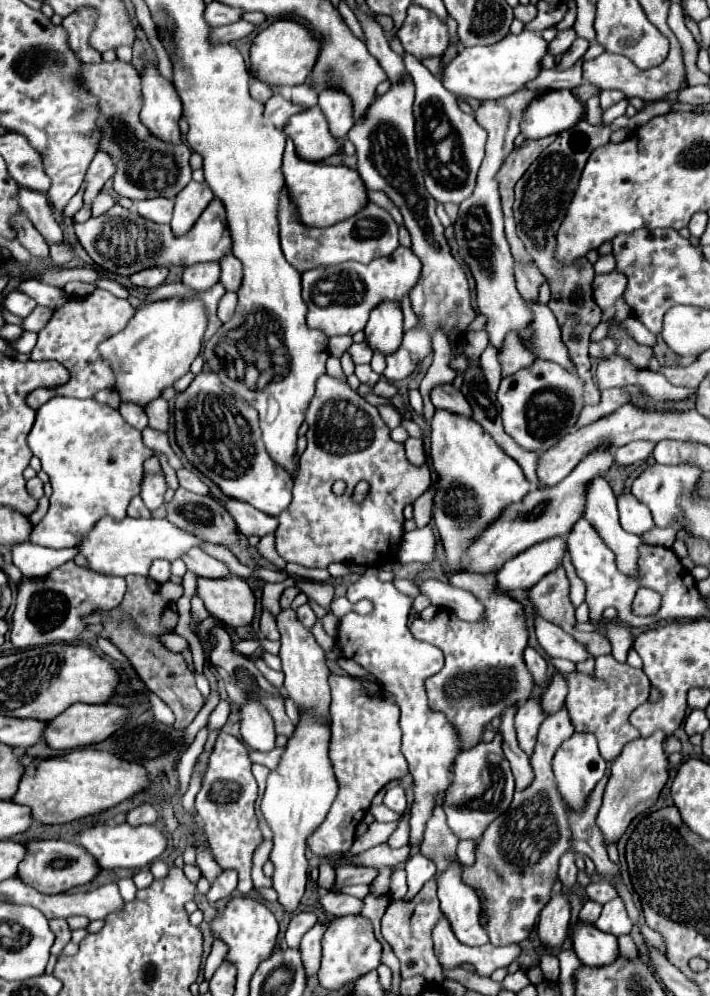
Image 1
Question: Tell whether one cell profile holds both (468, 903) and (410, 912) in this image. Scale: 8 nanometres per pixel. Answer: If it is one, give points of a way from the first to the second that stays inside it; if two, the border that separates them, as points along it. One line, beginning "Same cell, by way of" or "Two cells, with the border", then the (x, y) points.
Two cells, with the border (436, 876), (437, 896), (439, 899), (439, 906), (443, 914)

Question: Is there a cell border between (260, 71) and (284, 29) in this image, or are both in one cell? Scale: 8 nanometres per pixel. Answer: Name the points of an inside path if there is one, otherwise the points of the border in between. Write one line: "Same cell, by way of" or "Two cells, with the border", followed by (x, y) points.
Same cell, by way of (282, 50)

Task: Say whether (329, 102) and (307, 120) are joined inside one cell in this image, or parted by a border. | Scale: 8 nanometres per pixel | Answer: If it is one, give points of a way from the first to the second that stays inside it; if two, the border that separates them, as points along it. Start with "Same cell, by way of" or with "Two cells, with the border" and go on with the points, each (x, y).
Two cells, with the border (317, 106), (322, 110), (324, 117), (326, 117), (327, 119), (330, 133), (336, 139), (342, 141)

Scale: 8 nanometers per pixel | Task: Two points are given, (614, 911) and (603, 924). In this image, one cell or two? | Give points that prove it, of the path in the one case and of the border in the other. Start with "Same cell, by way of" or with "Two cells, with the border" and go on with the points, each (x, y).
Same cell, by way of (609, 918)

